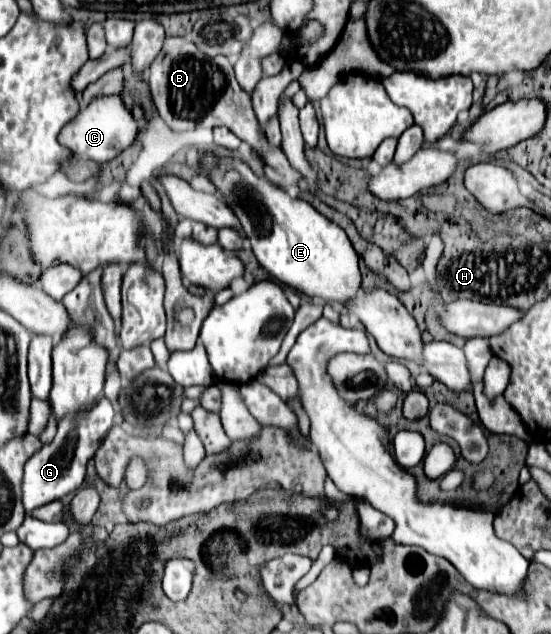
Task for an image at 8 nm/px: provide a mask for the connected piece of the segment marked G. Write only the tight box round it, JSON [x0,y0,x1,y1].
[22,395,114,513]

